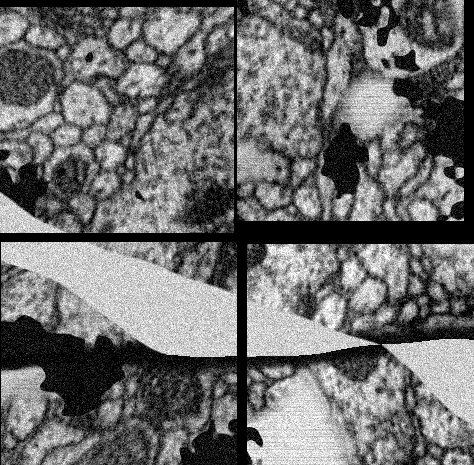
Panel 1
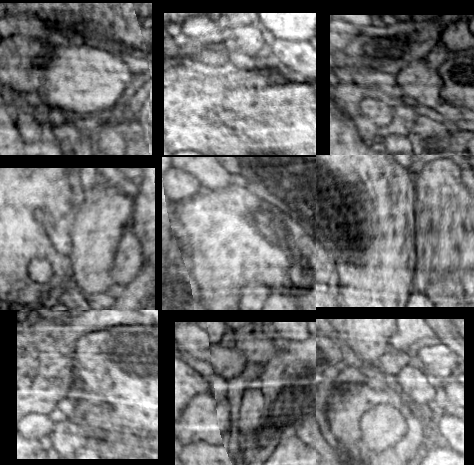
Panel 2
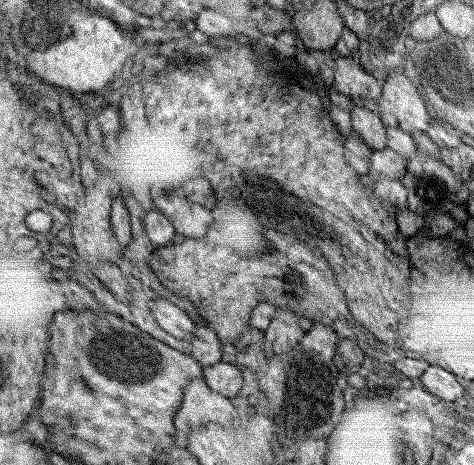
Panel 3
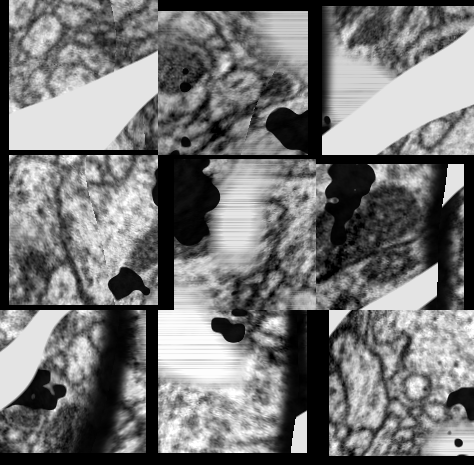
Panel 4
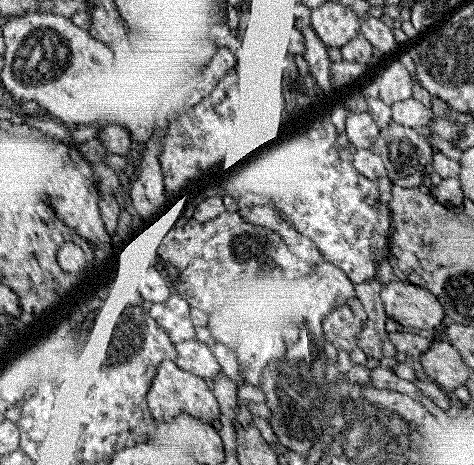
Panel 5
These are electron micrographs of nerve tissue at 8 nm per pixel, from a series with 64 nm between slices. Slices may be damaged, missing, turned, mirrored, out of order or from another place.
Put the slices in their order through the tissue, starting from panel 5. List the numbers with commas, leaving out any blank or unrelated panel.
5, 1, 3, 4, 2

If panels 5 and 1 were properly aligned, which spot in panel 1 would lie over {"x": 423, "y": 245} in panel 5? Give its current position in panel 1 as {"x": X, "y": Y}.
{"x": 34, "y": 312}

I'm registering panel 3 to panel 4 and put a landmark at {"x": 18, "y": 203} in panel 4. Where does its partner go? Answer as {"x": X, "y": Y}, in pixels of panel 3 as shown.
{"x": 445, "y": 277}

